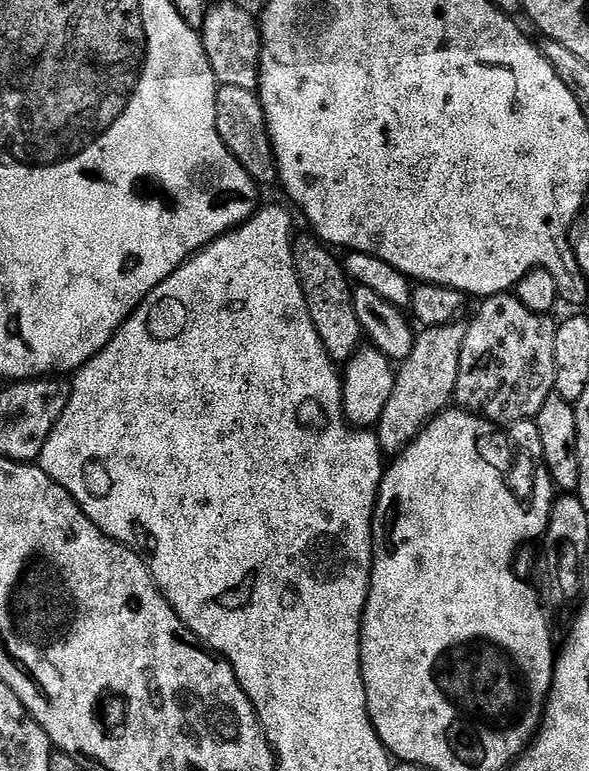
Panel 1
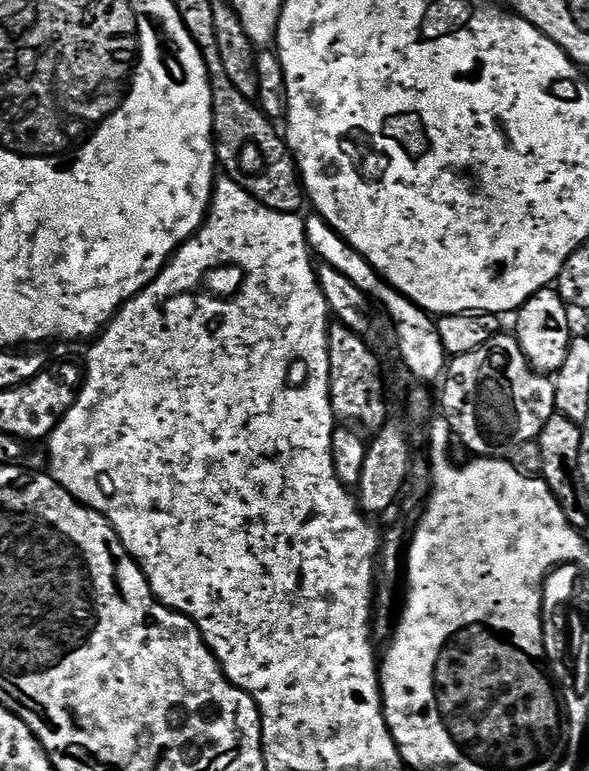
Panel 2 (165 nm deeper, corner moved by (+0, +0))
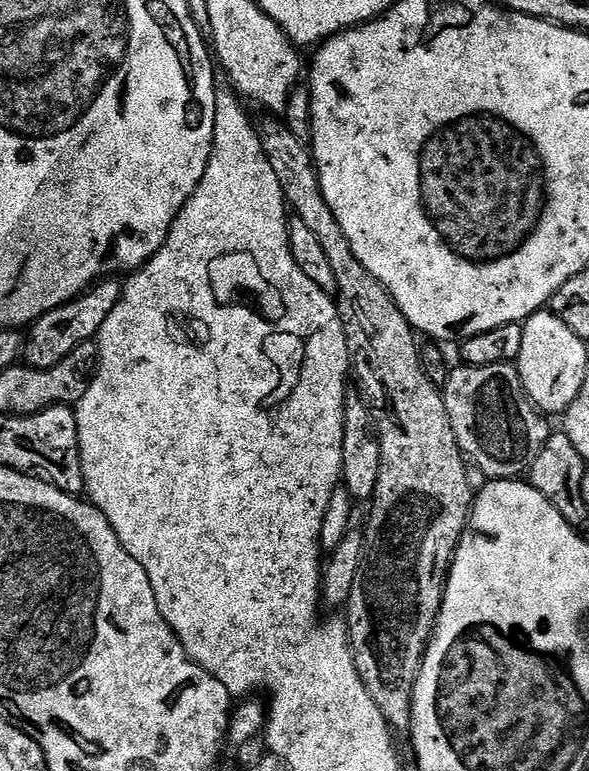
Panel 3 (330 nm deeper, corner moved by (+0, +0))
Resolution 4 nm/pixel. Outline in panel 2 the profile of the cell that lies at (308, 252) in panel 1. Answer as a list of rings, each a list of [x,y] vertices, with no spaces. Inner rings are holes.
[[[339,322],[329,327],[330,406],[337,421],[351,422],[365,433],[375,434],[384,427],[389,416],[388,408],[384,405],[384,384],[380,381],[380,360],[375,350],[364,340],[367,339],[361,333]]]

